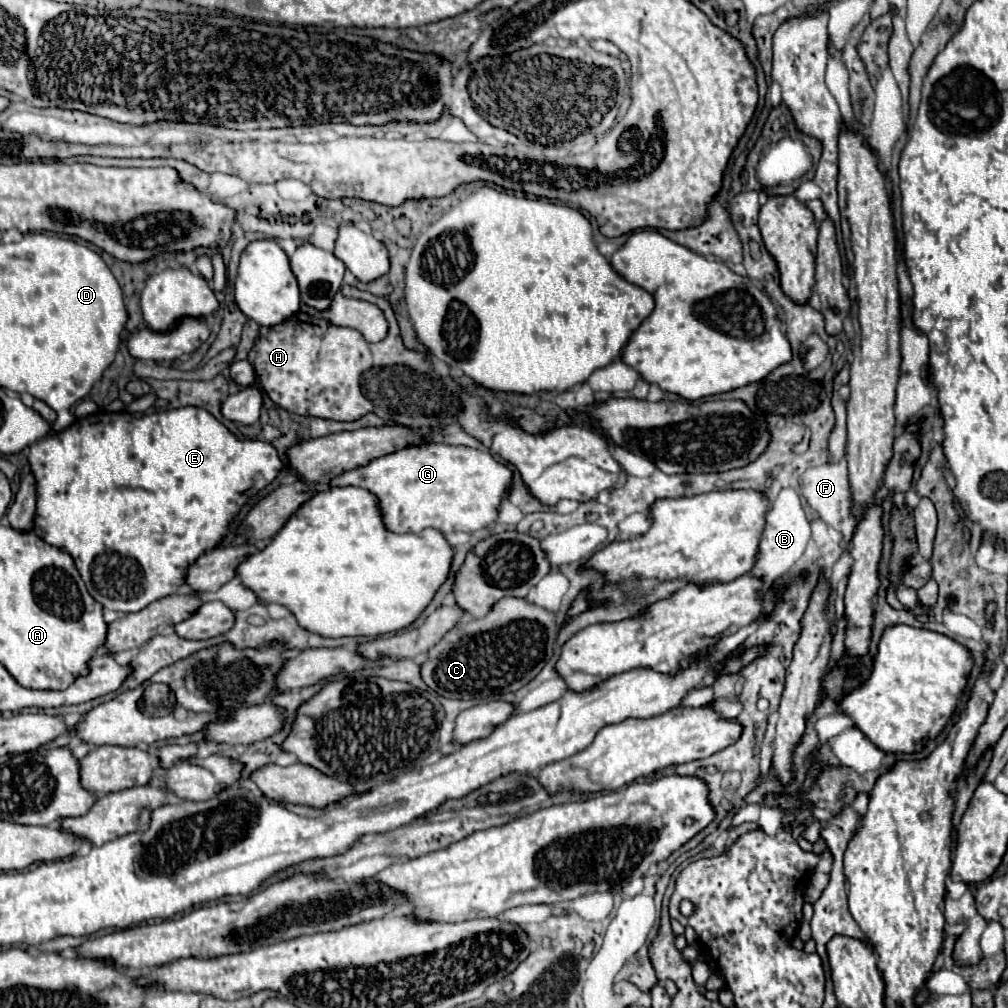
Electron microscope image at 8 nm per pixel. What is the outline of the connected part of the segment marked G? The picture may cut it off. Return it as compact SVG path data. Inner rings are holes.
M425 443L409 445L377 457L369 465L337 475L331 485L355 485L377 497L385 527L393 533L419 533L433 527L441 533L475 533L497 519L497 507L507 497L513 473L495 461L489 451Z

